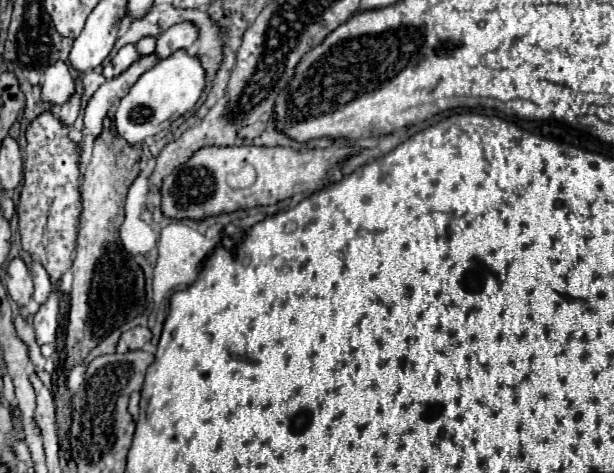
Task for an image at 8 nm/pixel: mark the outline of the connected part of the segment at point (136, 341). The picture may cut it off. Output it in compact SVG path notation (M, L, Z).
M136 326L128 332L124 332L120 336L120 342L118 342L118 352L130 352L130 350L140 350L148 340L152 338L152 332L150 328L144 328L144 326Z

